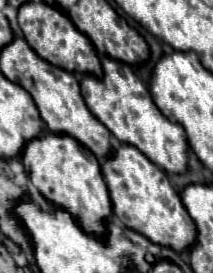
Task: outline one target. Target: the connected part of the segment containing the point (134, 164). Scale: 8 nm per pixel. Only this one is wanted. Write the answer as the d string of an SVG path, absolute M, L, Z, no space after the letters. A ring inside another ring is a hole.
M121 145L115 155L101 165L101 171L113 201L113 213L127 229L145 235L153 243L171 247L177 253L189 251L197 241L197 229L163 169L151 163L137 147Z

